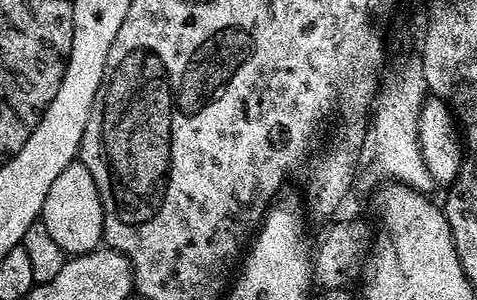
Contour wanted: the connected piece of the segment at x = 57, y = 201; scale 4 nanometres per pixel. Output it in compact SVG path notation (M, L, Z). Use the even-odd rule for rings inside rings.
M74 162L55 178L47 198L43 202L43 210L39 217L47 234L59 242L59 246L70 257L83 256L102 247L105 234L105 214L99 190L95 186L95 178L91 178L91 170L80 162Z

